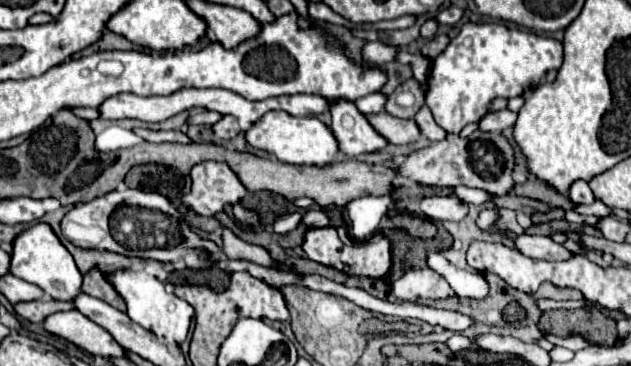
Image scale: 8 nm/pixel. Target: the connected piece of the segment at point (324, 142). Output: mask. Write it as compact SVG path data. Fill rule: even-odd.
M269 110L265 112L257 122L253 122L245 130L245 140L259 150L265 150L273 154L281 162L289 164L315 164L325 166L329 162L335 162L337 156L337 140L333 138L333 132L315 116L299 118L291 116L283 110Z

